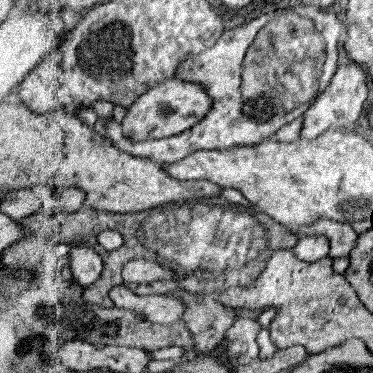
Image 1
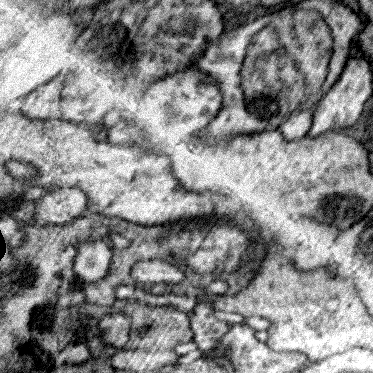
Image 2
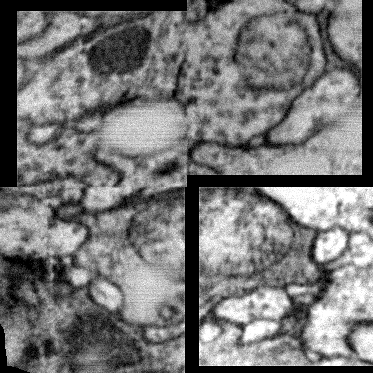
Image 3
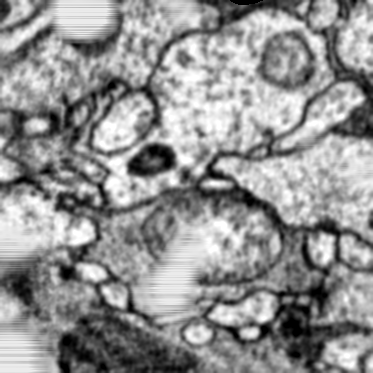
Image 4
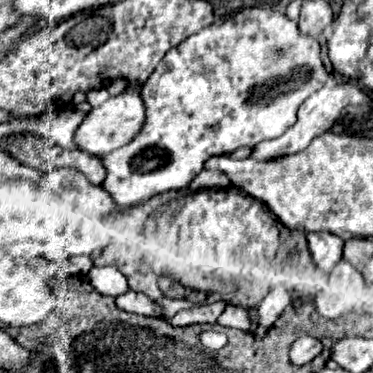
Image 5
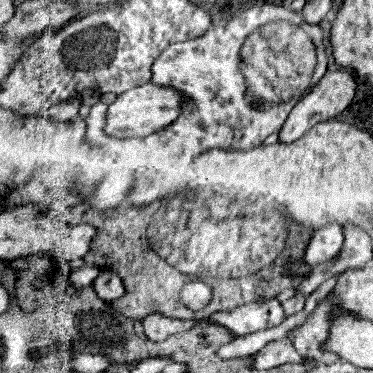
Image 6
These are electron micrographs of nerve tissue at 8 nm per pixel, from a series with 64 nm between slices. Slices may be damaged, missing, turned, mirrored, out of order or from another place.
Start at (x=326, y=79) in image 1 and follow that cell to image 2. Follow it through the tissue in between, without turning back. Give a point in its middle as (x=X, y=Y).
(x=346, y=25)

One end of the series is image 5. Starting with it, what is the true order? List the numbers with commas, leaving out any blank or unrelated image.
5, 4, 3, 6, 1, 2

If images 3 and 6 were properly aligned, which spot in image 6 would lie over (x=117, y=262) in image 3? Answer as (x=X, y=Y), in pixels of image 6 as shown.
(x=134, y=260)

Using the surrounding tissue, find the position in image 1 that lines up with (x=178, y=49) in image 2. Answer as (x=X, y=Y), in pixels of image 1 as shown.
(x=184, y=56)

